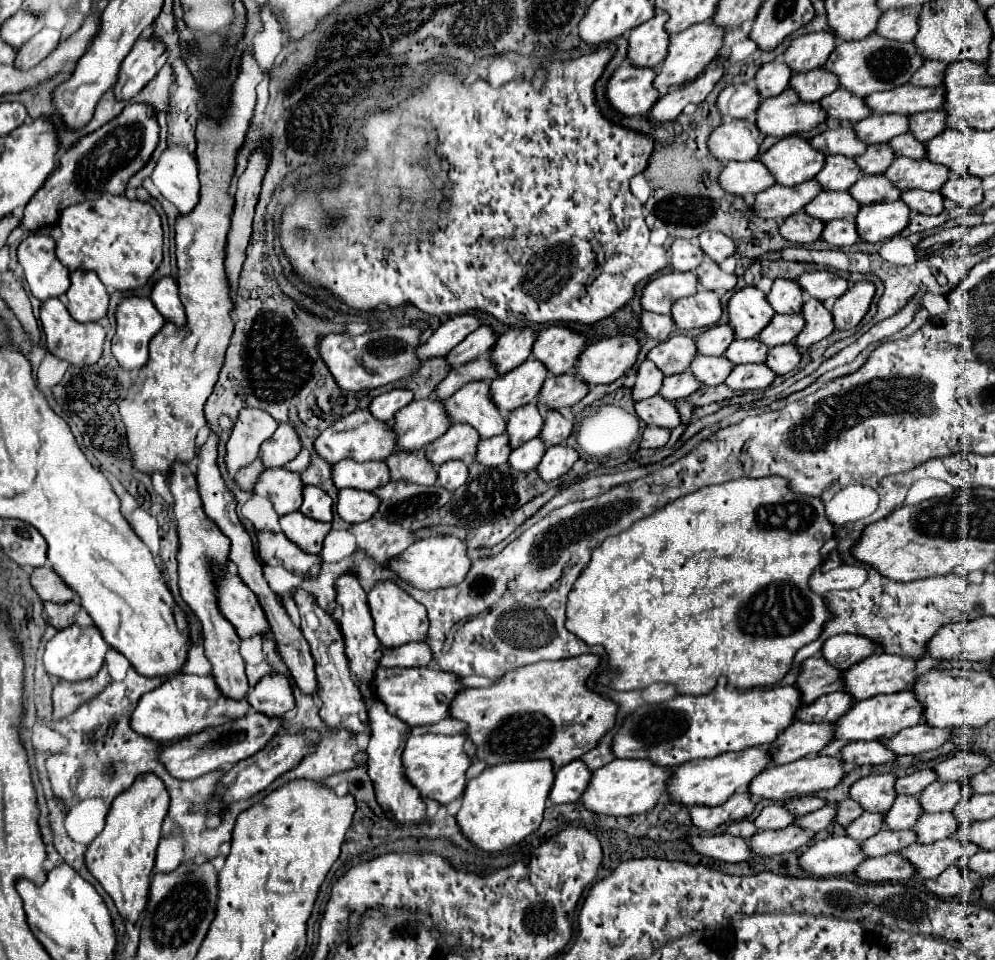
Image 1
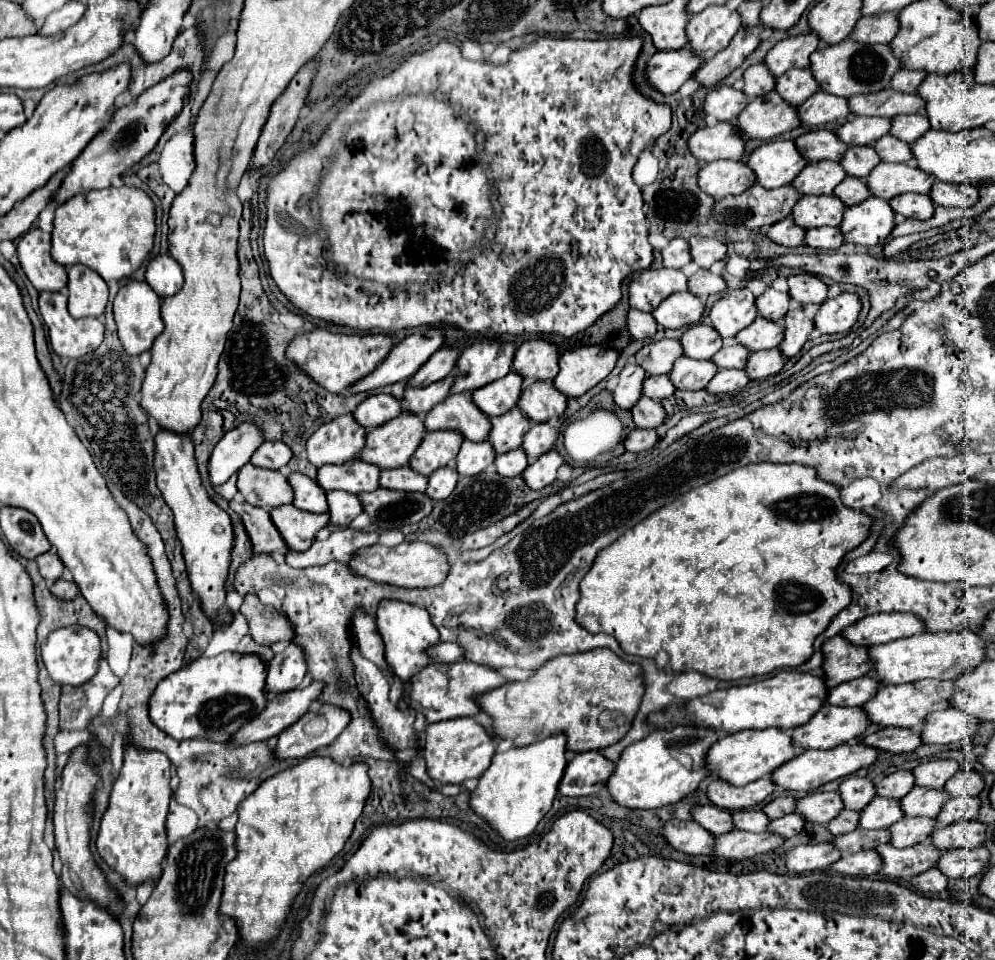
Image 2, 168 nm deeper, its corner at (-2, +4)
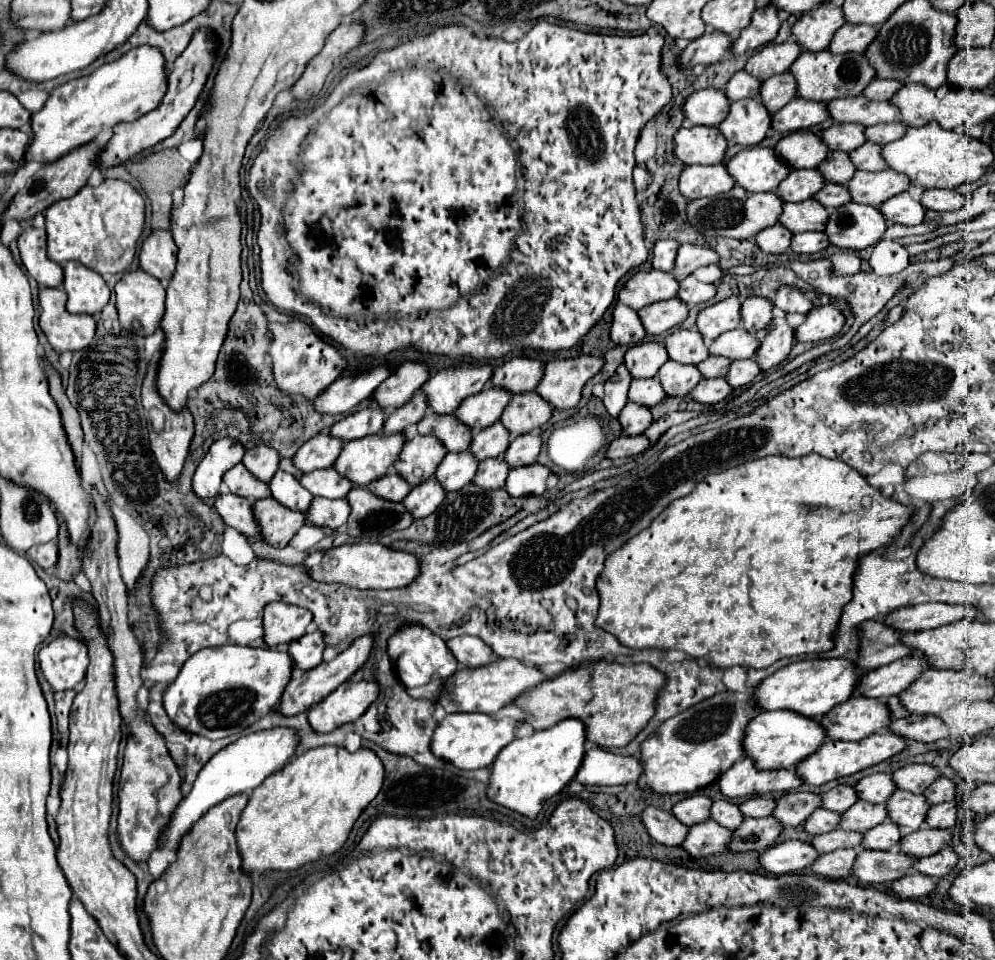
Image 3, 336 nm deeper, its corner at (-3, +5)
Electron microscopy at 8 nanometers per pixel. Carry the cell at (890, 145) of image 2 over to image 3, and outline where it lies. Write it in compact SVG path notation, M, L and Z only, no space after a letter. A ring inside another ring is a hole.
M866 142L858 150L850 152L852 160L858 170L884 170L888 168L888 162L884 162L884 156L880 156L882 146L876 142Z

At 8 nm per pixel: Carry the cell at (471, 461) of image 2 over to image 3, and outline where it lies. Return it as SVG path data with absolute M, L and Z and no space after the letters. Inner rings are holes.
M466 450L466 452L450 452L438 466L436 478L440 484L452 492L458 488L464 488L478 470L478 458Z

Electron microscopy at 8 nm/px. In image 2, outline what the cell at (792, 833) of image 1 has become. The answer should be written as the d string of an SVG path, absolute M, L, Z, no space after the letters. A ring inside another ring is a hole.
M733 829L725 835L715 837L713 845L713 855L723 857L723 859L749 859L759 853L767 853L775 847L779 847L783 839L773 833L749 833L749 831L739 831Z

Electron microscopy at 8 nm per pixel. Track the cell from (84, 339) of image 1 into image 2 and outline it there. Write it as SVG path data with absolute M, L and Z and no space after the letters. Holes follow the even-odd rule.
M43 291L39 295L39 313L43 317L43 323L49 329L49 343L53 351L59 357L69 357L69 359L79 359L83 355L93 353L101 341L103 341L103 331L105 325L99 319L73 319L67 311L67 293L57 291L57 293L47 293Z

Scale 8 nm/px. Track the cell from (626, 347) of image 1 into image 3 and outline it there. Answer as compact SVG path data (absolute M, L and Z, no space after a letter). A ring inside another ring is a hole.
M578 356L566 360L552 360L544 368L544 378L536 392L558 410L574 408L580 402L580 392L604 366L600 356Z

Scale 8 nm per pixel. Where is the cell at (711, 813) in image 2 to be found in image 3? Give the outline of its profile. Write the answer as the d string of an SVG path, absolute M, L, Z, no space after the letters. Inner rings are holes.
M696 794L696 796L688 796L684 800L680 800L678 804L674 804L672 812L674 816L678 816L678 820L686 826L694 826L694 824L702 824L706 820L710 820L710 806L712 800Z

